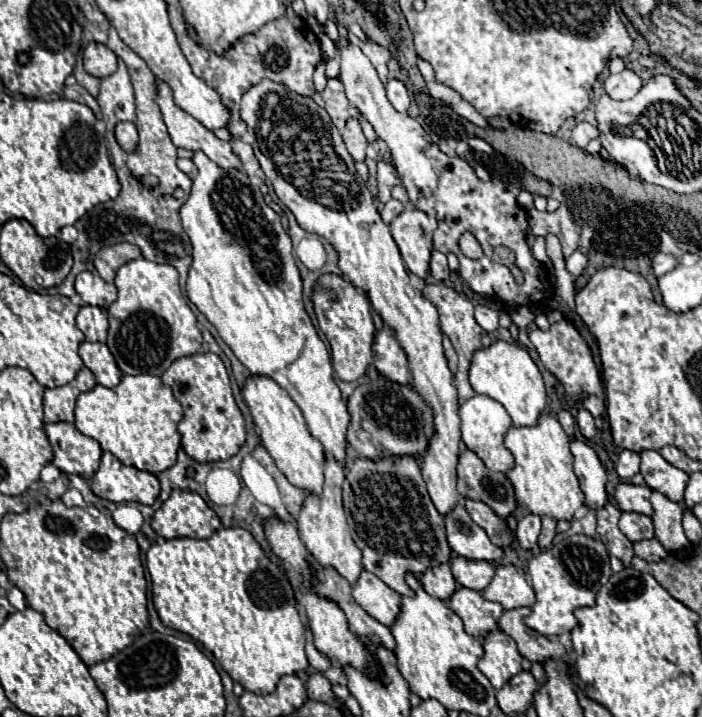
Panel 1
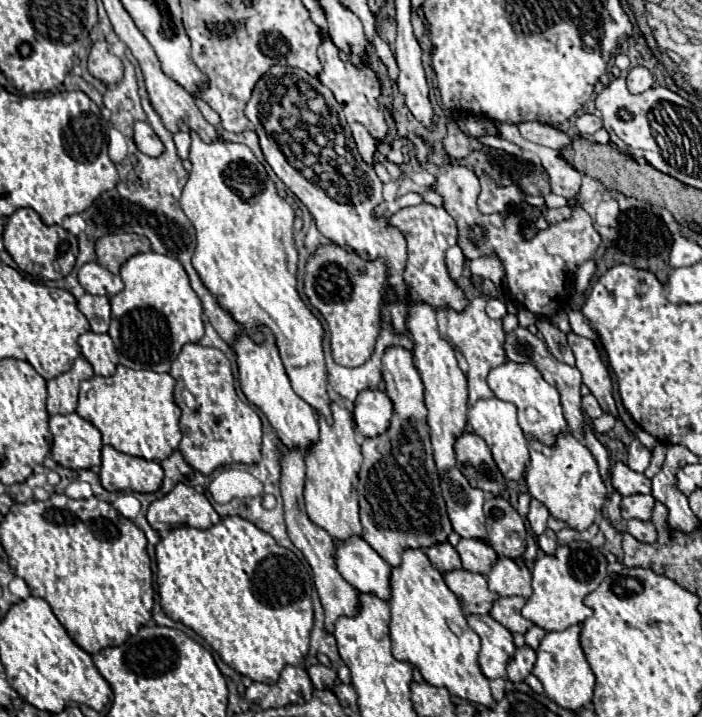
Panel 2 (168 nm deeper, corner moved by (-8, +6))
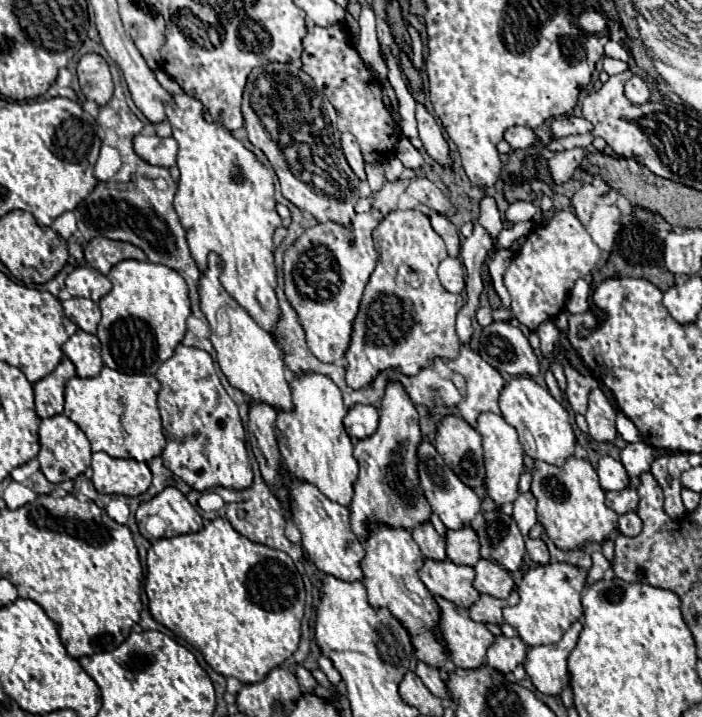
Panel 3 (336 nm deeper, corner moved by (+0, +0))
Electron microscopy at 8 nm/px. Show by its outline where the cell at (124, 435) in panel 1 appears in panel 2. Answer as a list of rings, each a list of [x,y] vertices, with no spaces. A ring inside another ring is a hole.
[[[117,366],[113,376],[93,376],[81,382],[75,412],[101,432],[103,444],[111,444],[123,454],[161,462],[173,450],[177,450],[181,442],[181,410],[173,400],[173,386],[175,380],[169,374]]]

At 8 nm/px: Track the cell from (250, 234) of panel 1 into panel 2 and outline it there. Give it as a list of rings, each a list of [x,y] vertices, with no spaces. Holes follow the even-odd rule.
[[[195,132],[191,134],[191,148],[189,160],[193,164],[189,172],[189,180],[181,192],[181,208],[185,216],[195,226],[197,248],[193,254],[193,266],[203,280],[203,284],[217,296],[219,304],[231,312],[233,320],[241,324],[245,332],[253,336],[255,342],[265,340],[261,332],[257,332],[257,324],[271,328],[277,340],[277,348],[281,352],[283,366],[287,376],[291,378],[293,390],[311,404],[317,412],[321,412],[331,422],[331,408],[329,408],[329,392],[327,392],[327,372],[323,360],[323,328],[319,320],[309,312],[303,300],[297,294],[297,248],[293,242],[293,208],[277,194],[277,188],[265,166],[255,158],[255,154],[245,144],[227,142],[217,138],[213,142],[203,142]]]

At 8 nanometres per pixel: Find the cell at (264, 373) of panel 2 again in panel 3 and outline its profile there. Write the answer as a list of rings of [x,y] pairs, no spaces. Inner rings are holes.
[[[215,254],[209,256],[209,268],[201,274],[199,280],[199,296],[201,296],[201,310],[209,322],[213,348],[217,350],[217,362],[221,372],[227,376],[229,384],[241,390],[247,398],[257,404],[269,404],[275,410],[291,412],[291,386],[285,380],[285,362],[281,356],[281,348],[273,342],[271,334],[267,334],[255,320],[223,290],[219,284],[221,264]]]

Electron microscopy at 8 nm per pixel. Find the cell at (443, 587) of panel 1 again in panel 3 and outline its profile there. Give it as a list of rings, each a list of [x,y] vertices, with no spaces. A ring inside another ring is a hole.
[[[427,522],[425,526],[415,528],[411,534],[413,534],[413,540],[417,542],[417,546],[419,546],[419,550],[423,552],[425,558],[437,560],[437,562],[443,562],[447,558],[445,540],[435,532],[433,524]]]

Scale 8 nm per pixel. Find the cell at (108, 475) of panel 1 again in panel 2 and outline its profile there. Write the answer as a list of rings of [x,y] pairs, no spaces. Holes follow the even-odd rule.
[[[103,446],[99,478],[109,492],[155,492],[163,482],[163,468],[159,462],[123,454],[113,446]]]

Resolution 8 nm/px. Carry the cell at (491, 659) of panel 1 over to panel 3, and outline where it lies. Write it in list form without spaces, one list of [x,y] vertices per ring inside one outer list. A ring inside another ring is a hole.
[[[437,598],[441,608],[441,638],[447,644],[449,658],[457,668],[475,670],[485,664],[487,650],[493,646],[495,636],[487,630],[485,624],[473,622],[467,608],[453,606],[453,602]]]

